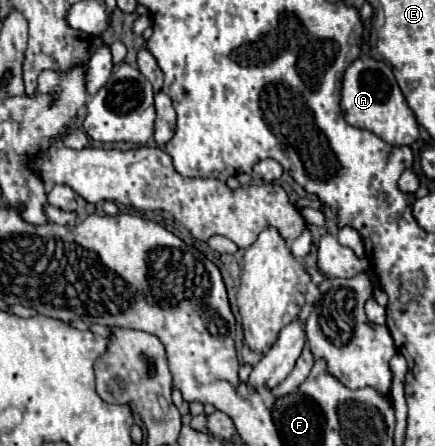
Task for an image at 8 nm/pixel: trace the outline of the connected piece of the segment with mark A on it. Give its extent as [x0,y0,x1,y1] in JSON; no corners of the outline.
[341,57,419,147]

